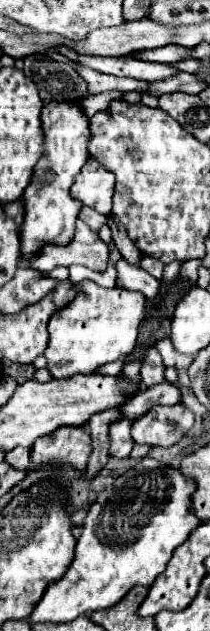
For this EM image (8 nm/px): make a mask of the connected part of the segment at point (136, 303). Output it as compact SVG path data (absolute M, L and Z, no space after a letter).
M90 279L76 283L78 295L70 305L52 315L48 323L50 343L44 351L48 361L48 371L54 379L72 377L76 373L94 373L98 365L116 361L122 355L132 353L138 337L140 321L144 319L146 297L138 291L128 289L104 289Z

